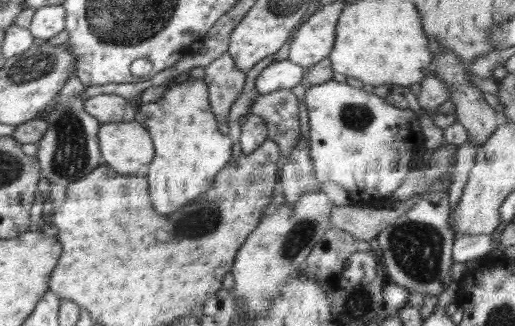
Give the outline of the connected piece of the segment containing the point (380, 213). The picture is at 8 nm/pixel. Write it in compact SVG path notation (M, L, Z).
M418 195L403 202L397 202L382 208L333 206L331 223L337 228L351 233L355 238L369 242L383 229L394 223L419 202Z

